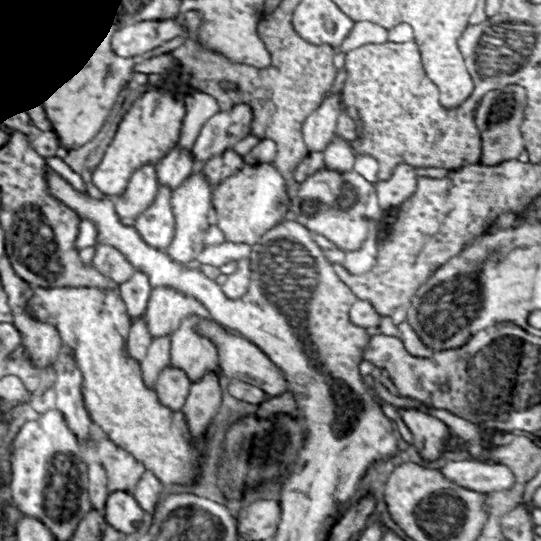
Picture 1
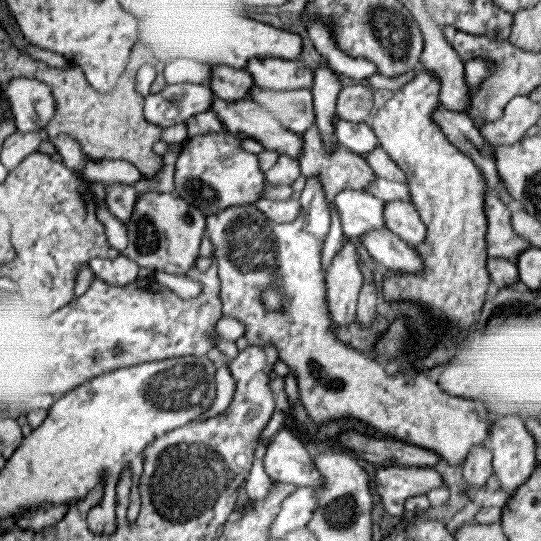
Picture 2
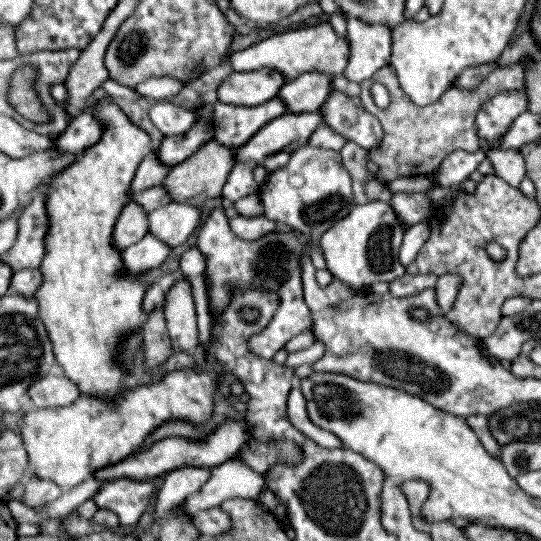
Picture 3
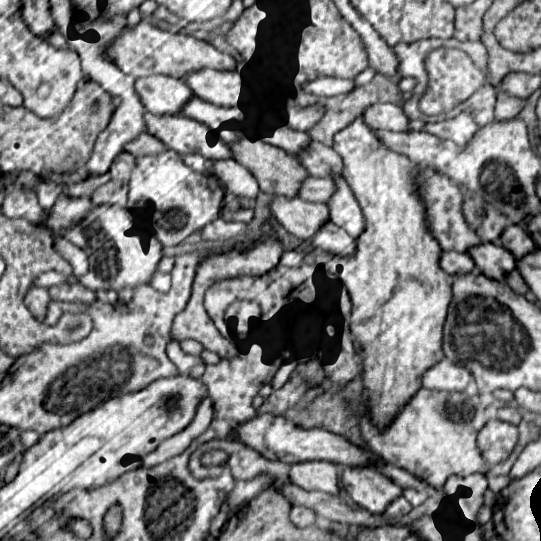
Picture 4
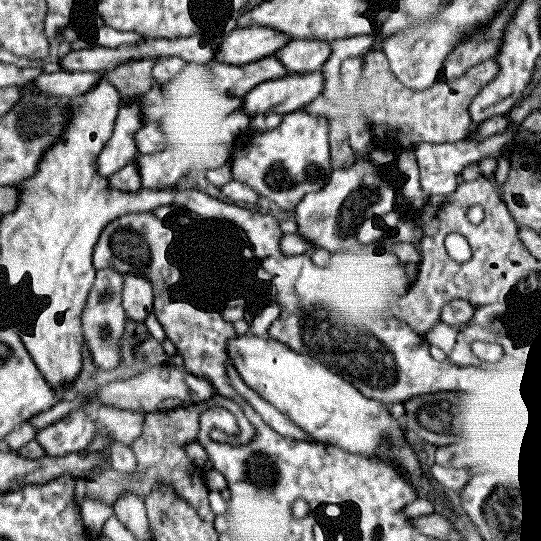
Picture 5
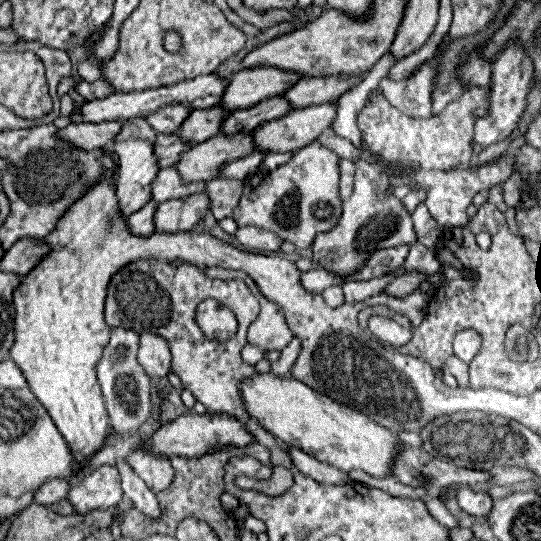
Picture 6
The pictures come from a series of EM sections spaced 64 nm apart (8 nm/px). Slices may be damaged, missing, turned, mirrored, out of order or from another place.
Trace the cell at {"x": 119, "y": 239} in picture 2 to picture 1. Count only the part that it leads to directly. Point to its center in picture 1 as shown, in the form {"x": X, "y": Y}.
{"x": 367, "y": 168}

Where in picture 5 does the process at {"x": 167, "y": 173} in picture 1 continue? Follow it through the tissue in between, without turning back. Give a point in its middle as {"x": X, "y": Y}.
{"x": 299, "y": 56}

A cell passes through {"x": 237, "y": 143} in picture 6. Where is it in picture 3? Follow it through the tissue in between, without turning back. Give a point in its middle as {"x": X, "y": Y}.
{"x": 193, "y": 182}

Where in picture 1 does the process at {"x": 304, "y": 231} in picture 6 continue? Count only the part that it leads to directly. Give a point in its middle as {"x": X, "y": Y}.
{"x": 250, "y": 203}

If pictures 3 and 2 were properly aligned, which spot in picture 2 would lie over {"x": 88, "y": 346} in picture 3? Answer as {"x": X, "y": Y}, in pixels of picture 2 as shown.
{"x": 433, "y": 331}

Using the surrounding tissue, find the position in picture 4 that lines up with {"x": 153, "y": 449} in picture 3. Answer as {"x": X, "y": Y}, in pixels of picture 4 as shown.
{"x": 347, "y": 443}

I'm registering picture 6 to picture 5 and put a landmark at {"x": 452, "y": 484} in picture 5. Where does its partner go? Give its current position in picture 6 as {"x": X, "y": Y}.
{"x": 481, "y": 510}

